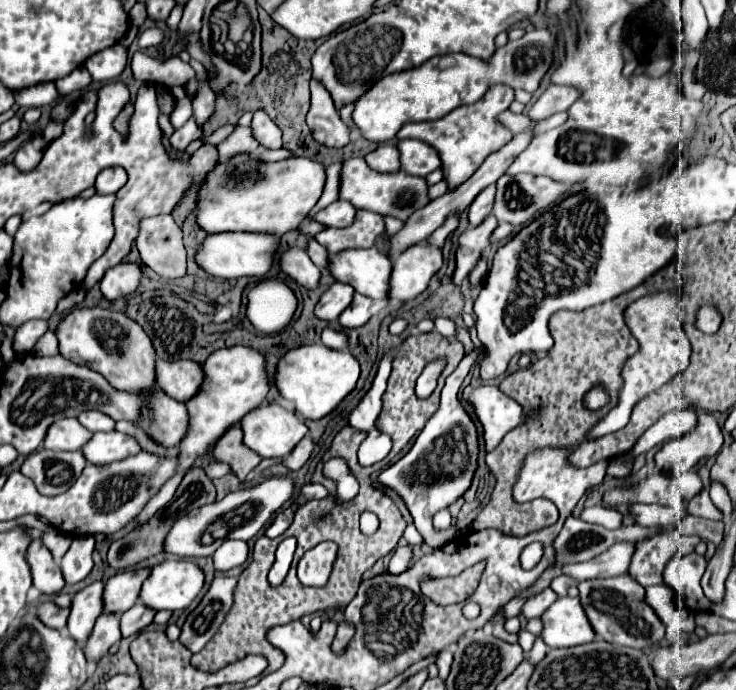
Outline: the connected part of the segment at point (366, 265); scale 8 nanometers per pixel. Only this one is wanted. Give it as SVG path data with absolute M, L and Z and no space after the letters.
M365 248L365 250L345 250L343 254L331 256L331 272L339 282L351 284L359 294L369 296L373 300L389 300L389 288L391 288L391 272L393 272L393 260L387 254L377 252L377 248Z

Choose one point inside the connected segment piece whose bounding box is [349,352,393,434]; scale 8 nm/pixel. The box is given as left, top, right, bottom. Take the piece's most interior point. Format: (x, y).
(364, 417)

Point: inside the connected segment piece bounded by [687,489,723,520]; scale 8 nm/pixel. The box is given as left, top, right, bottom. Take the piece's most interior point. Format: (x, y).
(701, 505)

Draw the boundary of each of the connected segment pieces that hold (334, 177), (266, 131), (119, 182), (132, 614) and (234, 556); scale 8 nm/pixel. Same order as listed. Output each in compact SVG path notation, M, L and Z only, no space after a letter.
M331 164L327 168L327 182L323 188L323 198L317 202L319 208L313 210L313 214L319 210L325 210L329 204L339 200L339 190L341 190L341 164Z
M257 110L251 122L253 136L263 142L265 148L281 148L281 130L275 122L265 114L265 110Z
M105 168L95 180L95 190L97 194L117 194L125 182L127 174L123 168Z
M137 602L133 608L129 608L127 612L121 614L121 634L123 638L139 634L147 624L153 622L155 610L151 610L149 606Z
M227 540L223 546L213 554L215 560L215 570L225 572L235 566L241 566L249 556L249 546L243 540Z

